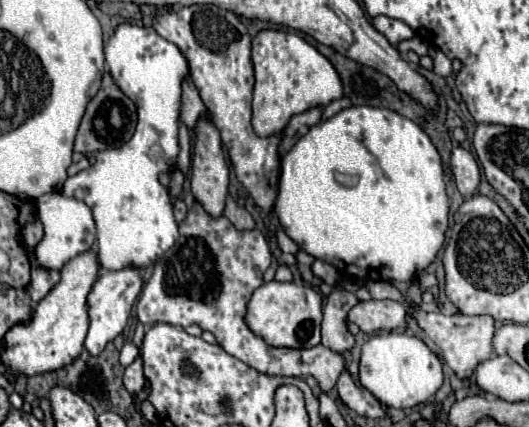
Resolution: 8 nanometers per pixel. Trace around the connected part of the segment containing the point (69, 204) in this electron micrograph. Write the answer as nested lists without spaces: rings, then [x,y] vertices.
[[[46,193],[36,199],[38,203],[38,219],[44,225],[44,239],[36,247],[36,263],[46,269],[60,271],[62,263],[76,257],[78,253],[92,247],[96,239],[96,225],[92,219],[92,211],[84,201],[64,197],[62,193]]]

